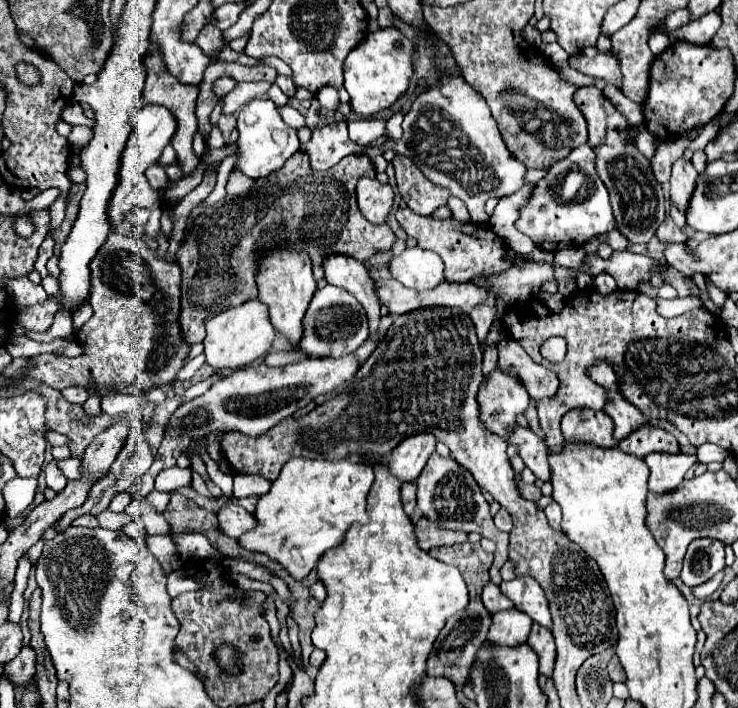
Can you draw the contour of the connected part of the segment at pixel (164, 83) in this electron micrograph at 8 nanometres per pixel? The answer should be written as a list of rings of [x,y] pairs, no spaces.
[[[153,52],[153,55],[149,55],[145,59],[145,69],[147,69],[147,77],[145,77],[145,89],[143,89],[142,93],[143,101],[145,103],[163,103],[175,115],[175,119],[177,119],[177,133],[173,135],[171,145],[177,151],[177,157],[179,157],[177,161],[179,161],[179,167],[181,167],[183,175],[191,175],[193,169],[199,165],[199,157],[193,153],[193,147],[191,147],[193,135],[197,131],[195,101],[197,101],[199,89],[197,89],[197,85],[183,85],[177,79],[173,79],[169,75],[169,71],[165,69],[165,65],[163,65],[163,61],[161,61],[161,57],[157,52]]]

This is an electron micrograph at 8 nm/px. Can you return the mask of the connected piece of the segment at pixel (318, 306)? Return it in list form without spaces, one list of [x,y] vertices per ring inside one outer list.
[[[335,285],[315,291],[315,297],[305,313],[305,339],[301,339],[301,351],[313,357],[345,357],[353,353],[367,337],[365,311],[349,291]]]

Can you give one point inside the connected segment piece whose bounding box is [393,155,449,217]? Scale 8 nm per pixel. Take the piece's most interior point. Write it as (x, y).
(421, 196)

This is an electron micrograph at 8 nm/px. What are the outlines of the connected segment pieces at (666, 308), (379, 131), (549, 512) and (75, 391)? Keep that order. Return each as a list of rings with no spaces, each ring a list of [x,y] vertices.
[[[651,297],[657,303],[657,313],[663,317],[679,317],[689,313],[691,309],[699,309],[701,301],[697,297],[677,297],[677,299],[661,299],[661,297]]]
[[[359,119],[349,121],[349,139],[357,145],[371,145],[385,133],[385,121]]]
[[[553,501],[553,503],[549,503],[543,511],[545,511],[547,519],[549,519],[549,525],[551,525],[555,531],[561,531],[561,509],[559,509],[559,505]]]
[[[69,387],[69,389],[63,389],[61,393],[63,393],[63,397],[65,397],[67,401],[79,403],[79,405],[83,405],[83,403],[89,399],[89,393],[87,393],[85,389],[81,389],[81,387]]]

